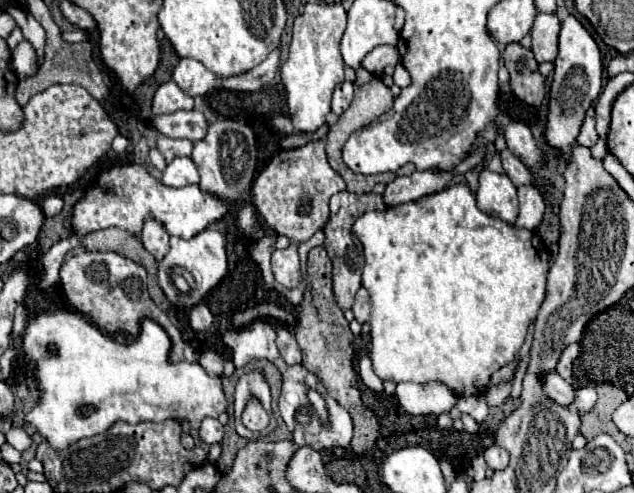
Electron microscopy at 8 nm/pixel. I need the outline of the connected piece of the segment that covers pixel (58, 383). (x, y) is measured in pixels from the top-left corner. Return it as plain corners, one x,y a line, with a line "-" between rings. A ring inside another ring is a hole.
75,310
41,312
27,320
25,330
19,336
19,346
25,360
33,368
33,388
41,392
37,396
37,406
33,406
25,414
25,424
35,428
41,438
47,440
57,452
81,438
105,432
119,420
135,424
139,420
163,422
167,418
175,418
189,420
193,428
199,428
205,416
217,418
221,412
227,410
221,378
209,376
197,362
169,362
171,340
167,332
149,318
143,320
143,332
133,344
119,344

